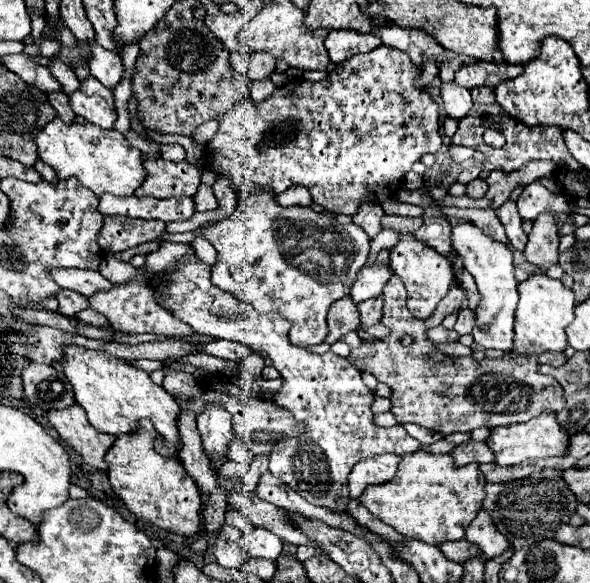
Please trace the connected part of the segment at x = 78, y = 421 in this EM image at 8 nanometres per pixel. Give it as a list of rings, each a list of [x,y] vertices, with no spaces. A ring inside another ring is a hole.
[[[72,404],[64,410],[50,410],[48,420],[58,430],[60,438],[78,454],[82,454],[86,464],[98,470],[106,470],[104,456],[114,444],[116,436],[96,432],[96,428],[88,424],[86,412],[78,404]]]

